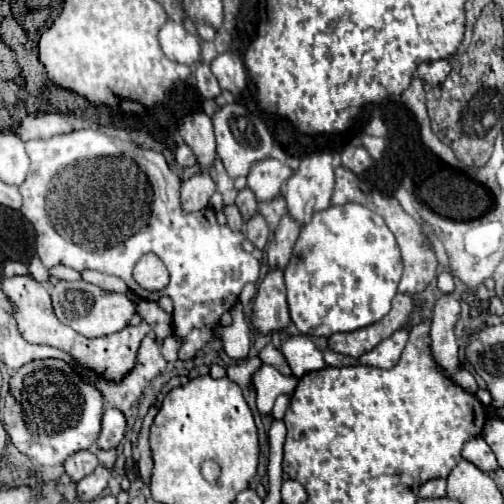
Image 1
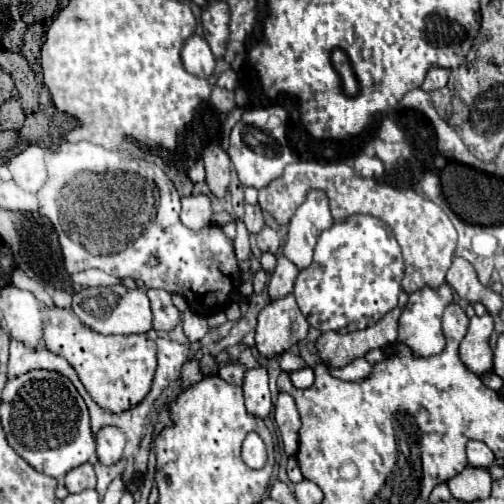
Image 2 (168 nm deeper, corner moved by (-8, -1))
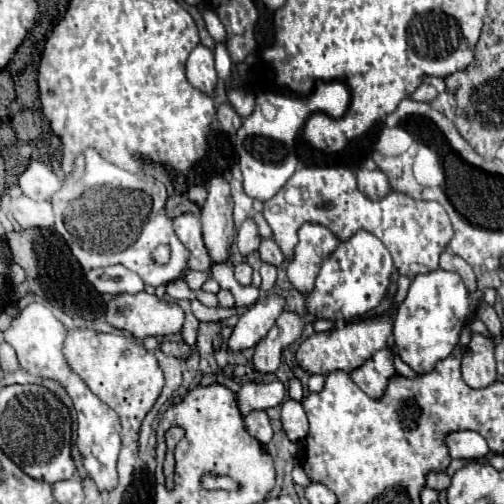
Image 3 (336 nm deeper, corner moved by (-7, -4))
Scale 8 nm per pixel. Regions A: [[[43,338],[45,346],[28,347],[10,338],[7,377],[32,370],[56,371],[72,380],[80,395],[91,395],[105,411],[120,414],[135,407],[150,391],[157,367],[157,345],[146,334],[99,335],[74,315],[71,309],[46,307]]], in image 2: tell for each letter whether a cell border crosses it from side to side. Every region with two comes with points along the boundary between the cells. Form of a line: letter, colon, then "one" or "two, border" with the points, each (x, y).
A: two, border (45, 345), (67, 360), (88, 394)

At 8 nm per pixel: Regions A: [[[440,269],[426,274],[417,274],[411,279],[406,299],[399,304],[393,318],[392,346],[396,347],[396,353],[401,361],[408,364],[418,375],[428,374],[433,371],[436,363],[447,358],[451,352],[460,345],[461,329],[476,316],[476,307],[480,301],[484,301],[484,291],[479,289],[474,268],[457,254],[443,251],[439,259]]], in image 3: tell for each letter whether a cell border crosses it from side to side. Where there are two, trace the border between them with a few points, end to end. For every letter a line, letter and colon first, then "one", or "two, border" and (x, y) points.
A: two, border (440, 269), (454, 271), (469, 290), (477, 287)

